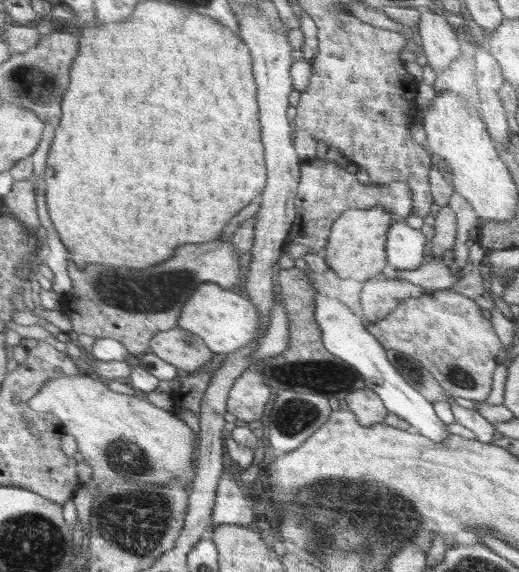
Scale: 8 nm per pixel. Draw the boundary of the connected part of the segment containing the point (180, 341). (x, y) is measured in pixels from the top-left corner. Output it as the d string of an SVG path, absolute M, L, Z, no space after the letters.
M181 327L158 332L152 337L148 351L187 373L208 364L214 356L198 334Z

